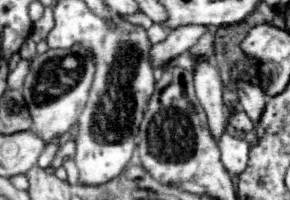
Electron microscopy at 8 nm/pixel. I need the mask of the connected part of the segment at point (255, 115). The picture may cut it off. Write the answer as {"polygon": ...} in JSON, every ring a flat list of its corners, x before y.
{"polygon":[[240,84,240,108,250,116,250,120,256,124,264,112,264,106,266,106,266,100,264,100,264,94,260,90,260,86,256,84]]}

